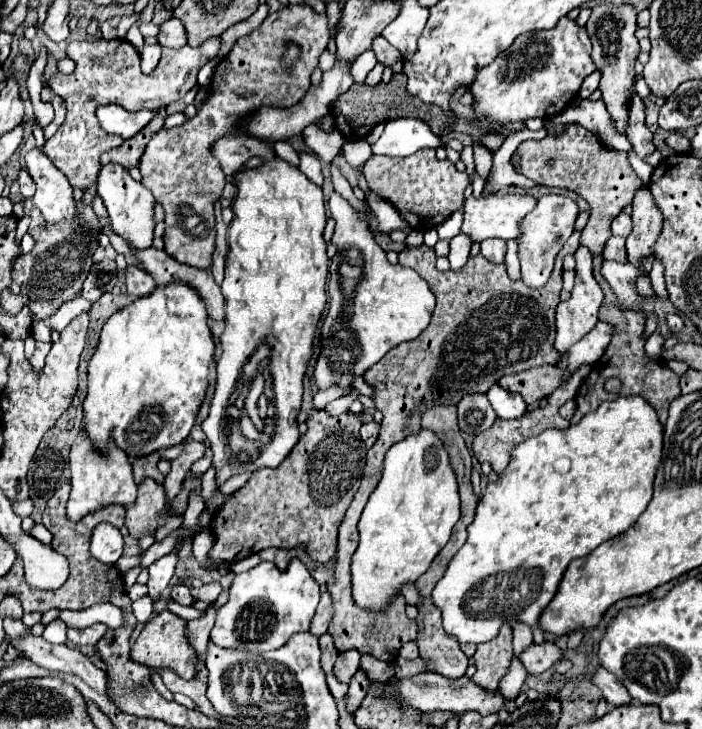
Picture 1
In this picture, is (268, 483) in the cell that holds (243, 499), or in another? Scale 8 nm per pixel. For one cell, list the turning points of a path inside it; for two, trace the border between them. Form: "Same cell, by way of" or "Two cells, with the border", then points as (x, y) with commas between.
Same cell, by way of (256, 494)

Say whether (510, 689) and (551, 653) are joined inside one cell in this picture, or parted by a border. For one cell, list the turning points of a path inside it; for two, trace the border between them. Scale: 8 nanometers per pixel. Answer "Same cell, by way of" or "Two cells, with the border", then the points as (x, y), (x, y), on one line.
Two cells, with the border (519, 657), (520, 662), (523, 664), (523, 667), (526, 667), (527, 673), (529, 674)

